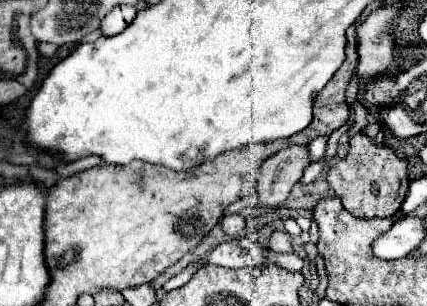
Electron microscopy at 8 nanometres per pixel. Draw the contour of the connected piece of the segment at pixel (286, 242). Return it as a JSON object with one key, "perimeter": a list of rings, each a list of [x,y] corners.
{"perimeter":[[[274,231],[270,241],[268,241],[268,247],[276,253],[290,253],[292,251],[292,239],[288,233],[282,233],[282,231]]]}

